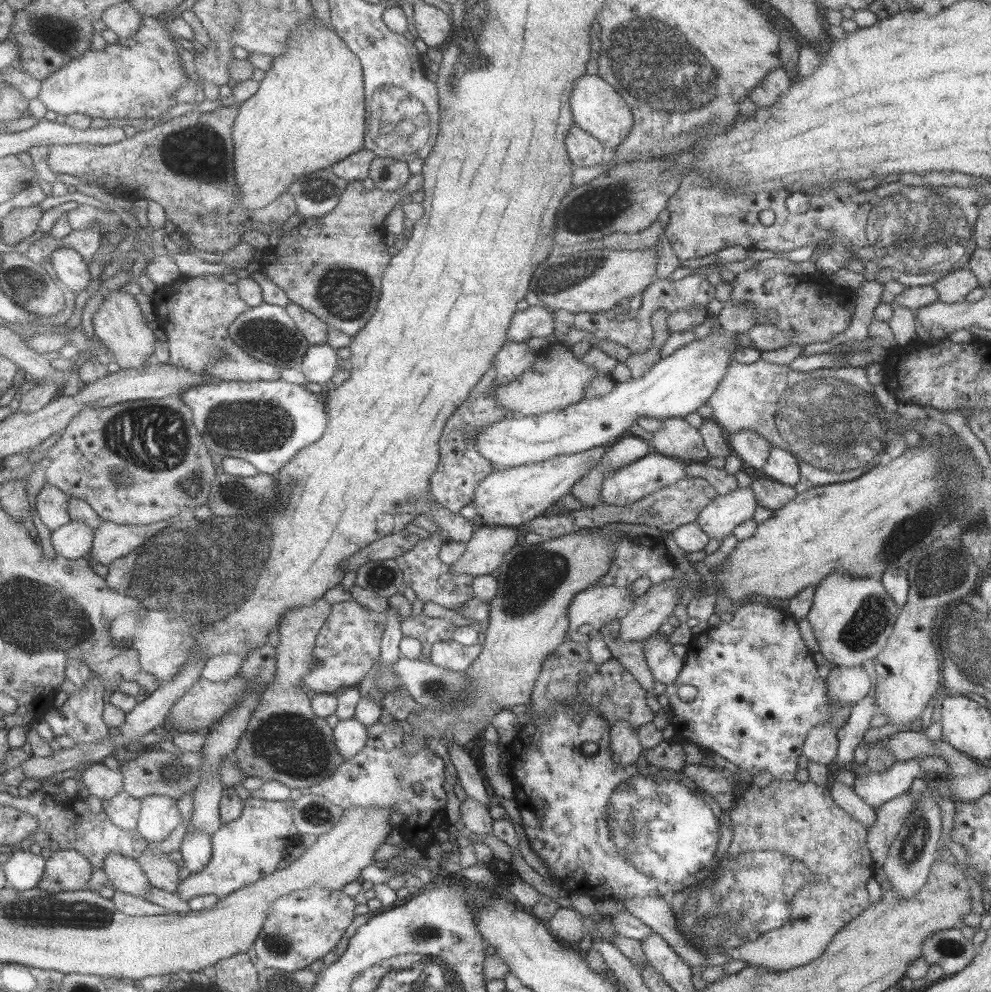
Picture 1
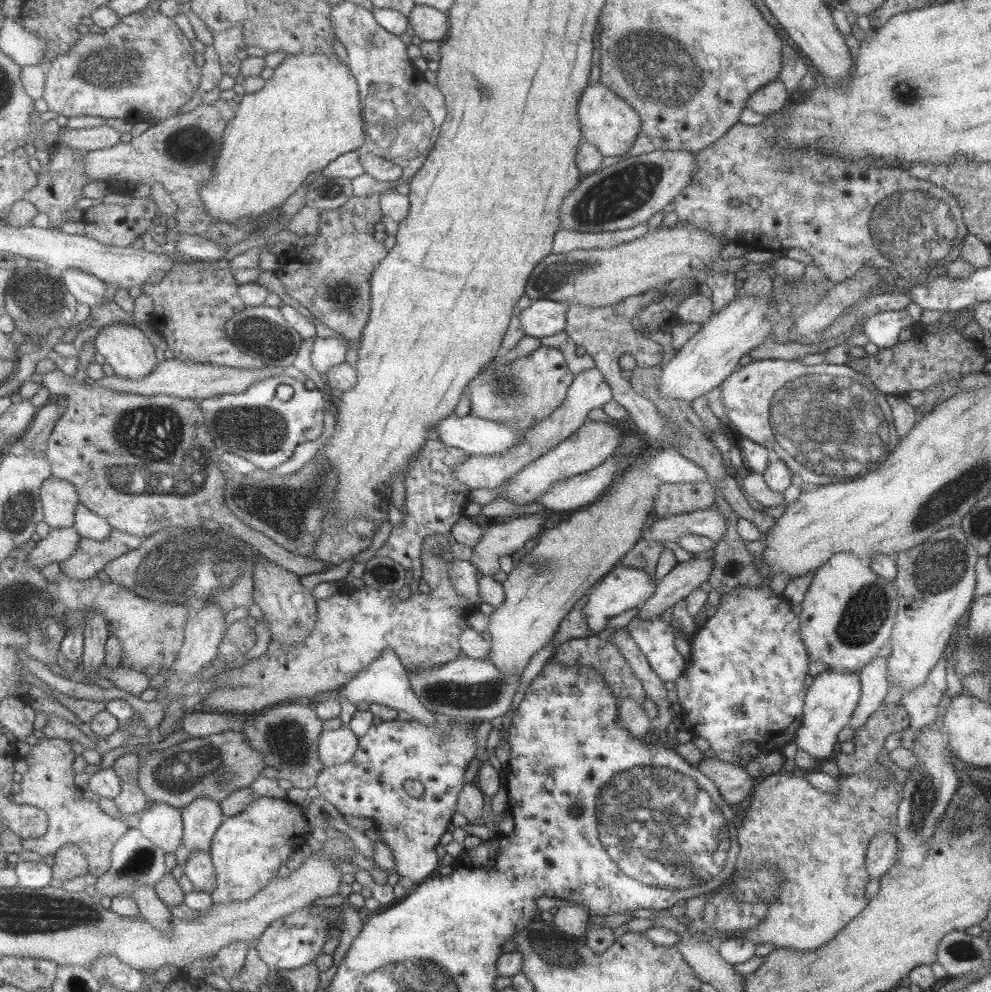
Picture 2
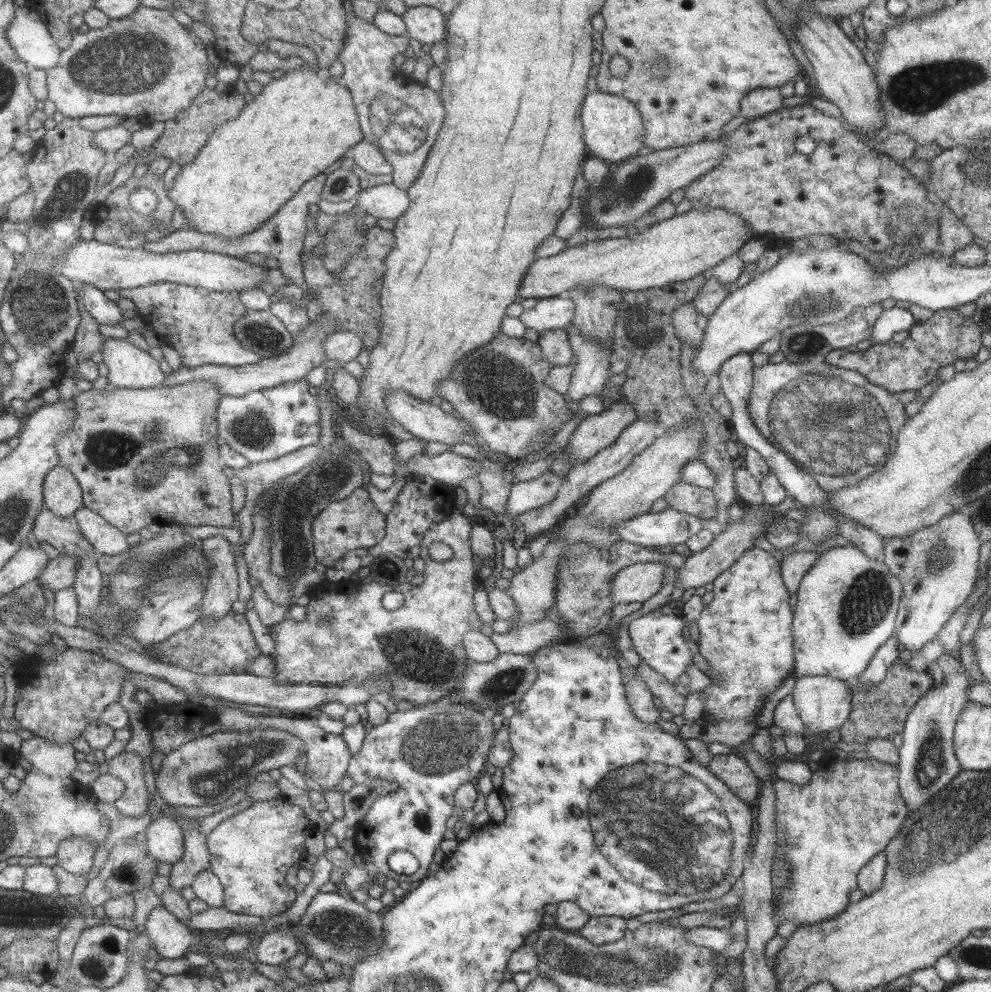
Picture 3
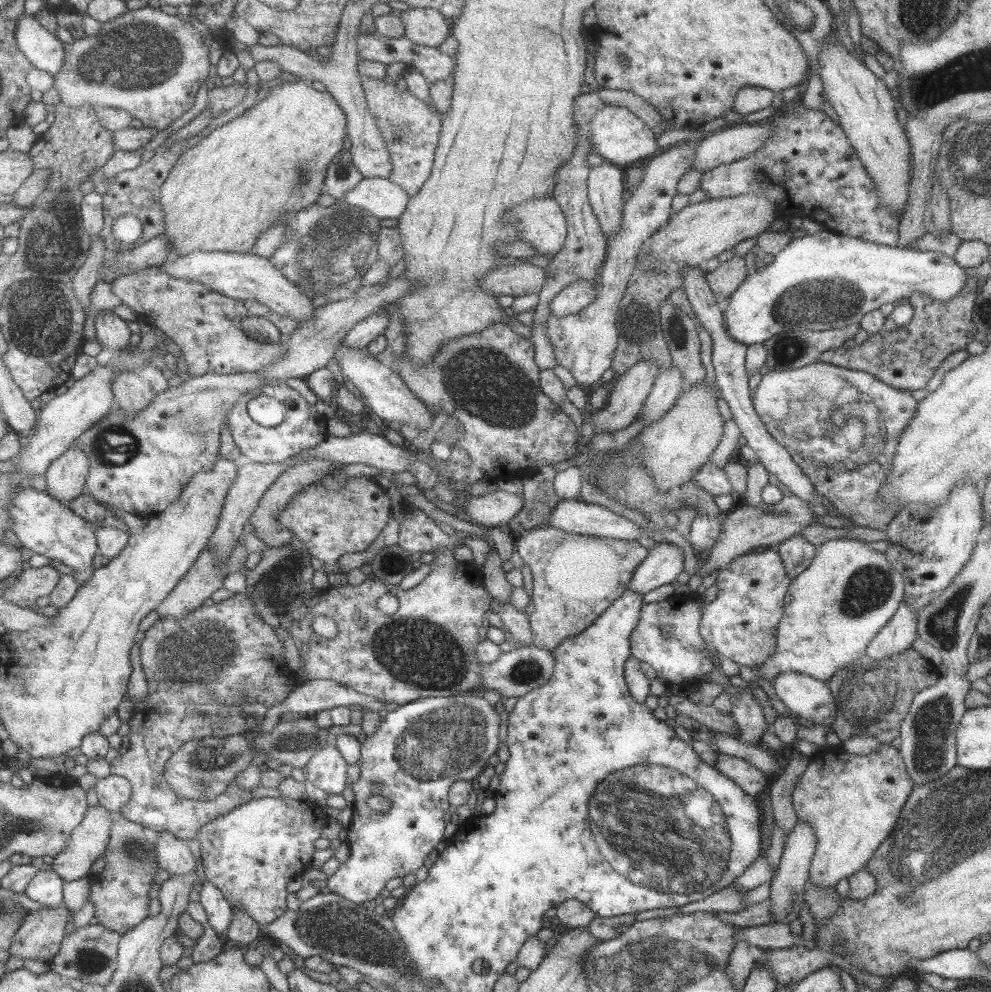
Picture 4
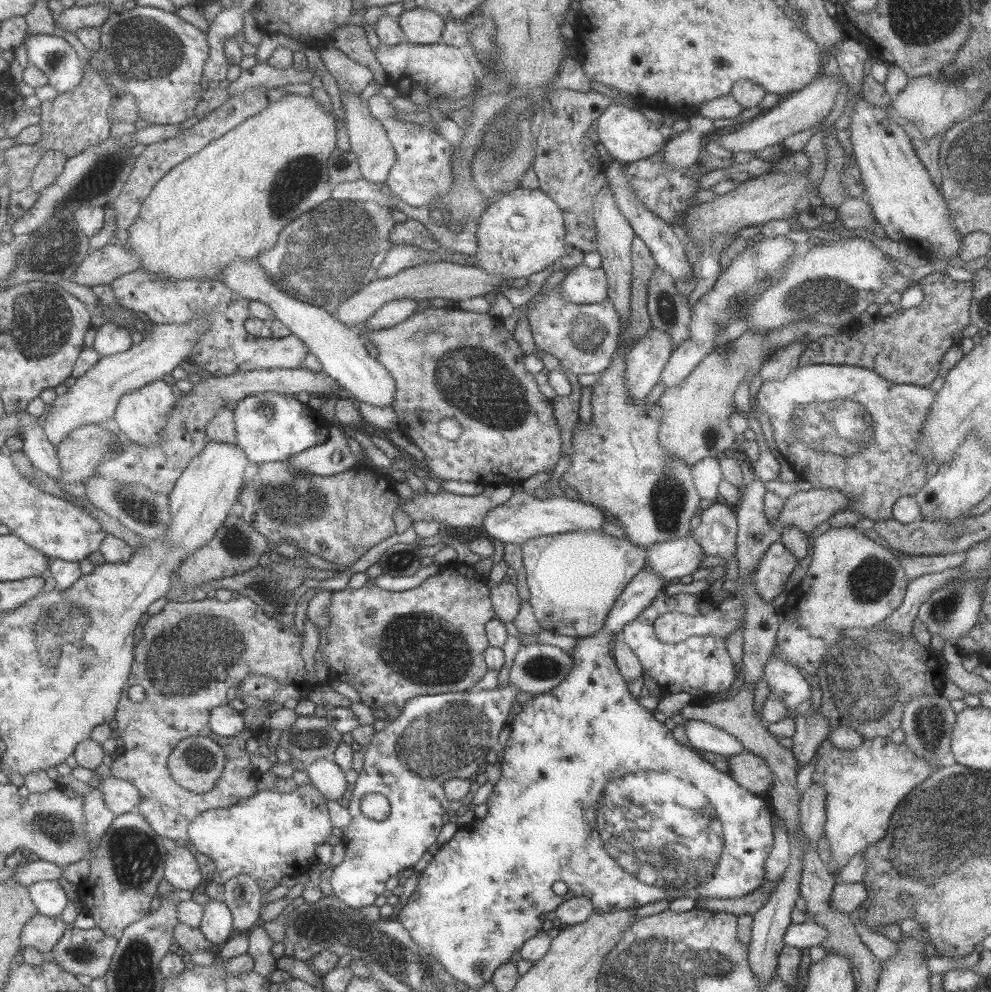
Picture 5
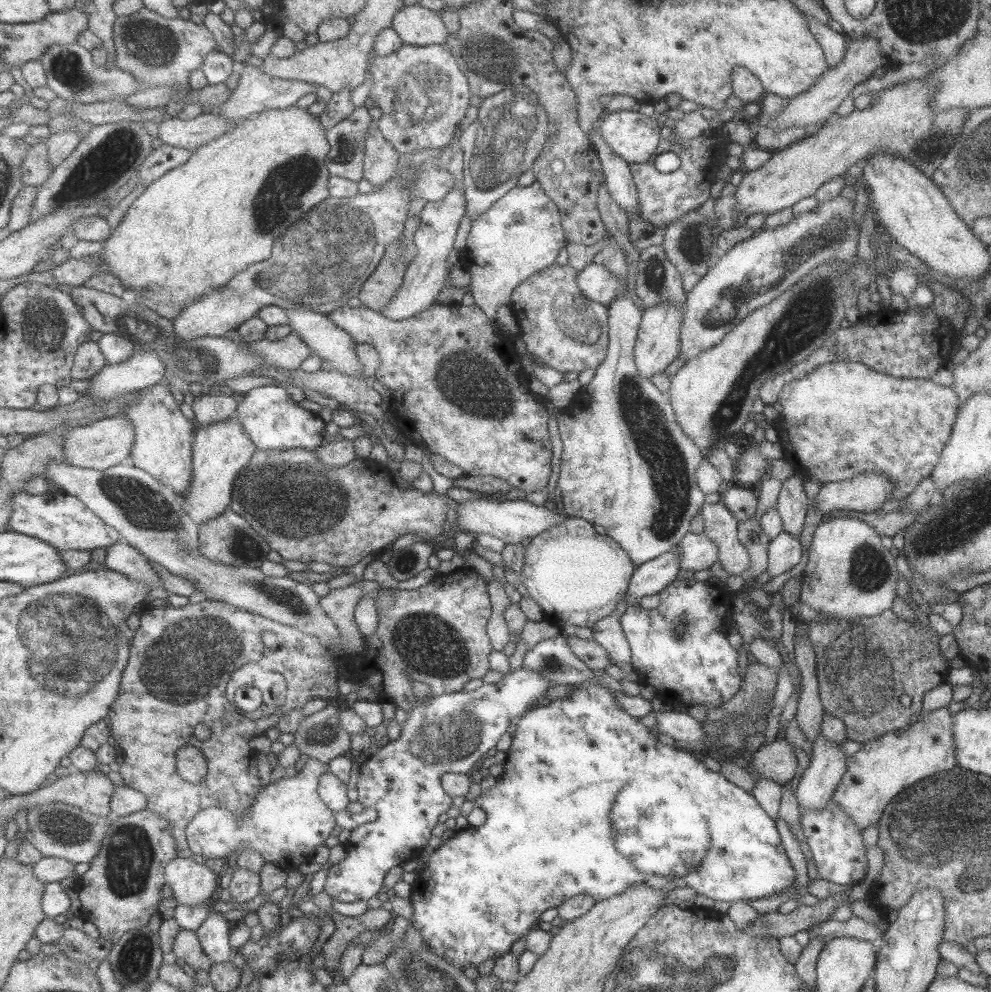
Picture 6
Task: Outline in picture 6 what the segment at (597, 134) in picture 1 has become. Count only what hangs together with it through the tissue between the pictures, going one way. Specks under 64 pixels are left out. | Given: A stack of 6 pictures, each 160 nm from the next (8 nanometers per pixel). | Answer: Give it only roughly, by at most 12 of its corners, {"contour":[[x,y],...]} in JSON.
{"contour":[[603,112],[602,139],[628,164],[654,156],[655,116]]}

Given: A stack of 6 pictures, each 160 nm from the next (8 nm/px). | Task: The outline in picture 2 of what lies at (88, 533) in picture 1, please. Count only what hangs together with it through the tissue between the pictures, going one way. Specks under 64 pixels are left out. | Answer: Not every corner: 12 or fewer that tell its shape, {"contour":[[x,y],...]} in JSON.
{"contour":[[50,528],[28,549],[28,565],[62,563],[79,548],[72,528]]}

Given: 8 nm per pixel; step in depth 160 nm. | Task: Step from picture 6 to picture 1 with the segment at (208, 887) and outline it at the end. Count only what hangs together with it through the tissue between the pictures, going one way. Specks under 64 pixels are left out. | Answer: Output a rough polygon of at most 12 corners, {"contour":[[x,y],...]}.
{"contour":[[151,794],[140,802],[136,830],[157,844],[178,828],[171,797]]}

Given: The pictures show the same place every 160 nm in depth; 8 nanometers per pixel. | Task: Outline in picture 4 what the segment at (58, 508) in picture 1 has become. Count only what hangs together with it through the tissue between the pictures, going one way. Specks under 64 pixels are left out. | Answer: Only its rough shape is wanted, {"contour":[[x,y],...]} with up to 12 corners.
{"contour":[[71,445],[46,472],[46,493],[67,505],[85,494],[87,453]]}

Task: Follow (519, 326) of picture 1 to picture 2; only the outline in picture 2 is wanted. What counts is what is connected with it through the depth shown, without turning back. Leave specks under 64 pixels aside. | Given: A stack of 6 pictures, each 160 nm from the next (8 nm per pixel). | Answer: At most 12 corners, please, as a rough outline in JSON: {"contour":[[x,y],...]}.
{"contour":[[539,299],[521,310],[524,333],[553,336],[566,327],[567,304]]}

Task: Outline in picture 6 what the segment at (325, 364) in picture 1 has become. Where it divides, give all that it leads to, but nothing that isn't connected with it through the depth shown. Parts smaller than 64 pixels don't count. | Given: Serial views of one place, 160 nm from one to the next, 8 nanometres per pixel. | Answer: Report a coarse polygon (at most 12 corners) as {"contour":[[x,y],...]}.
{"contour":[[462,187],[425,203],[415,256],[379,314],[401,320],[427,310],[448,278],[463,216]]}

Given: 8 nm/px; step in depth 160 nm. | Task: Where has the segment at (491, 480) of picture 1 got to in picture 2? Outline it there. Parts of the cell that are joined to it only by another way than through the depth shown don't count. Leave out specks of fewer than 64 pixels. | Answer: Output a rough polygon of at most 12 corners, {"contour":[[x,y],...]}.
{"contour":[[587,420],[497,488],[515,507],[599,466],[621,426]]}

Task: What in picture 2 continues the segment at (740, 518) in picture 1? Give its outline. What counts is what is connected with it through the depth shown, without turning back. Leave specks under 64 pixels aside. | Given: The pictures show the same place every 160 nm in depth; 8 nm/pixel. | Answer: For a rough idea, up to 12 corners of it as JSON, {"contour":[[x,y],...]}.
{"contour":[[711,507],[655,516],[647,536],[676,543],[699,534],[715,544],[724,518]]}

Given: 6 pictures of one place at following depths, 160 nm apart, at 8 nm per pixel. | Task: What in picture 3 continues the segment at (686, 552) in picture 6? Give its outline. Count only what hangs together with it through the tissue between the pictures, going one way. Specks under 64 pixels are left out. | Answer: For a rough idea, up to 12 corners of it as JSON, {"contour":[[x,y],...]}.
{"contour":[[666,562],[622,568],[612,603],[645,602],[659,592]]}

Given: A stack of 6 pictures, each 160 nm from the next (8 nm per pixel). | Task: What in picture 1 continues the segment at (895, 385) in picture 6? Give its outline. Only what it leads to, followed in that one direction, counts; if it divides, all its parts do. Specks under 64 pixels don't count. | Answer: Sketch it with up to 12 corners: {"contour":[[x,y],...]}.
{"contour":[[732,361],[707,400],[812,486],[886,461],[865,368]]}

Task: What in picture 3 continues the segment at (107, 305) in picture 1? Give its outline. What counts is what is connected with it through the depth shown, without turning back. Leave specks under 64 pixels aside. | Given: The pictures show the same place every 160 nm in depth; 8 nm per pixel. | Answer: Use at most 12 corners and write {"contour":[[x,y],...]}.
{"contour":[[126,339],[103,345],[112,388],[163,385],[157,362]]}

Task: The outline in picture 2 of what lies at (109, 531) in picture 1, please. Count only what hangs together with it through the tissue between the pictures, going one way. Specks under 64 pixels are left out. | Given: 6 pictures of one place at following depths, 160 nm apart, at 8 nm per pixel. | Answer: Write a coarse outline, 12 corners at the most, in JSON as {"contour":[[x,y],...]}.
{"contour":[[112,529],[109,538],[82,538],[62,563],[68,578],[87,580],[137,549],[142,537]]}

